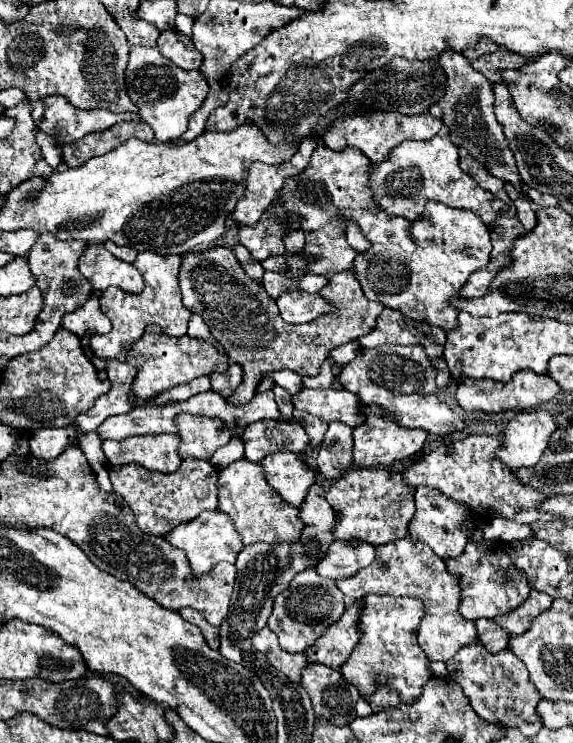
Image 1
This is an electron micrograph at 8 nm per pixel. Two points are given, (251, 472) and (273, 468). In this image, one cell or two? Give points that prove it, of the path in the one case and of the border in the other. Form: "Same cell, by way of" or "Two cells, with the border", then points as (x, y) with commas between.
Two cells, with the border (260, 463), (267, 483), (269, 483), (269, 485), (281, 496), (281, 499), (285, 501), (285, 503), (288, 503), (293, 507), (300, 508)

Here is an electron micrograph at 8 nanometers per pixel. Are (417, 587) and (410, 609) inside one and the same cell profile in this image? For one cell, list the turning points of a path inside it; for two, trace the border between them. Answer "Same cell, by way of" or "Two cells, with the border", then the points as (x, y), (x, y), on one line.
Two cells, with the border (374, 594), (390, 595), (391, 597), (396, 598), (413, 598), (423, 603), (424, 617), (421, 619), (418, 628), (418, 642), (419, 647), (421, 648)

